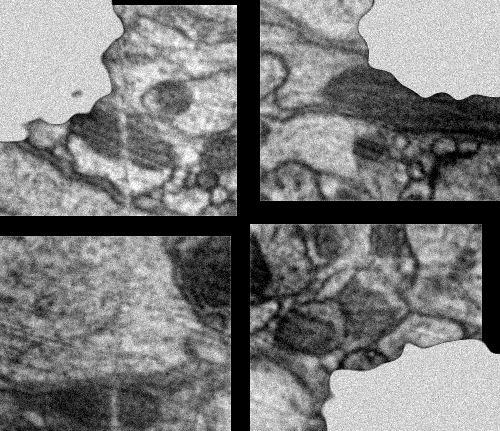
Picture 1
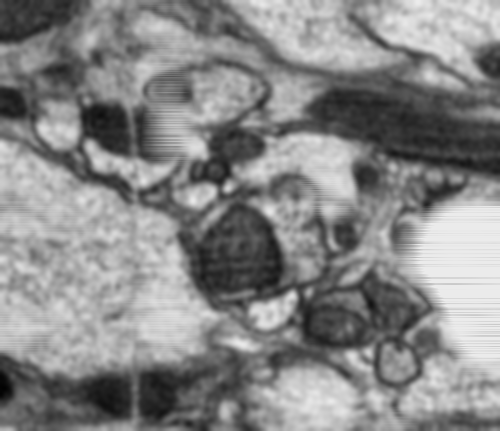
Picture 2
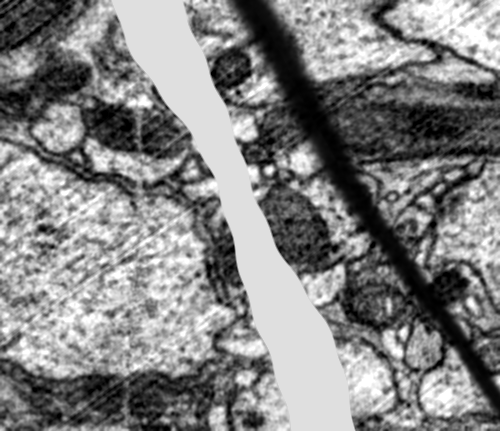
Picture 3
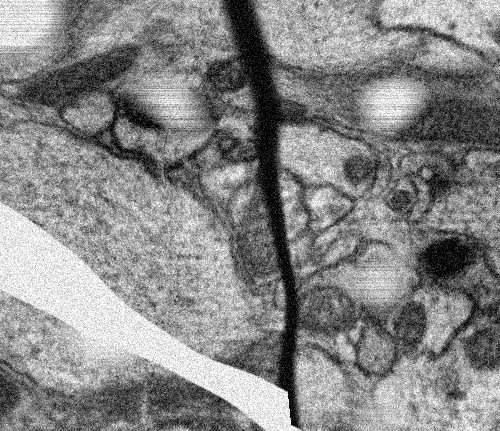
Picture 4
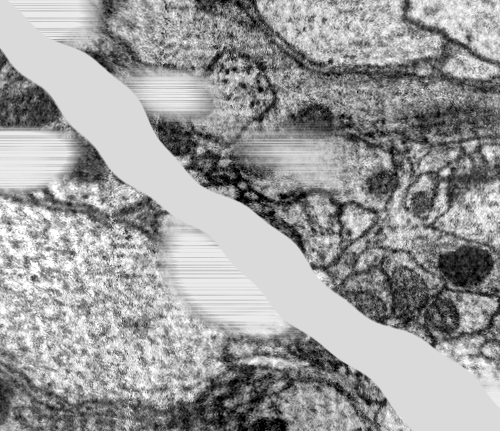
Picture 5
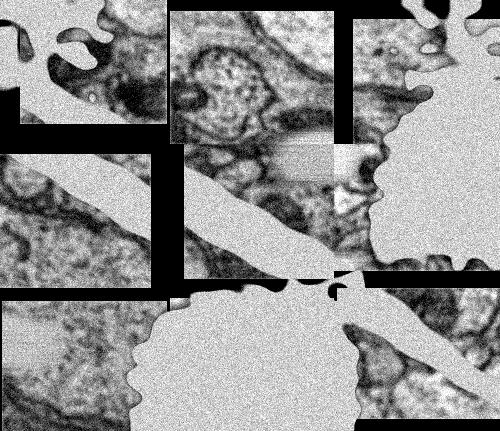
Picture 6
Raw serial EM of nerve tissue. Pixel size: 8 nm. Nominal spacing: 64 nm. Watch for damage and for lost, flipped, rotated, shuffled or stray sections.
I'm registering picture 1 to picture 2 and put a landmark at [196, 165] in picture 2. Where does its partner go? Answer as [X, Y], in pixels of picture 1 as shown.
[188, 176]

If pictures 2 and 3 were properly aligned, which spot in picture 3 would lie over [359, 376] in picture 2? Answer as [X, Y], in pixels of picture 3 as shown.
[389, 357]

